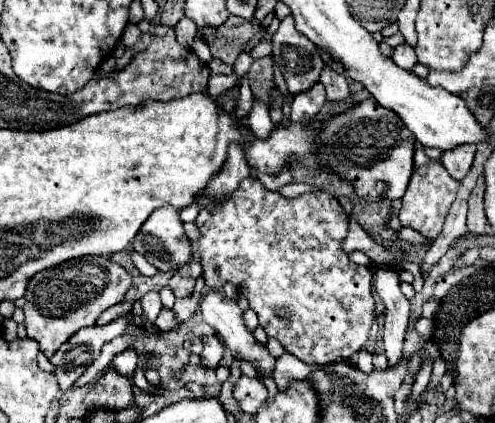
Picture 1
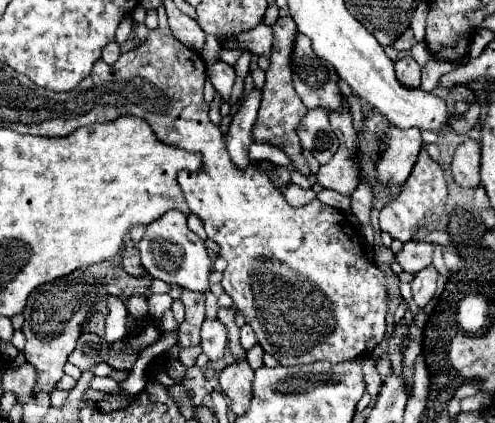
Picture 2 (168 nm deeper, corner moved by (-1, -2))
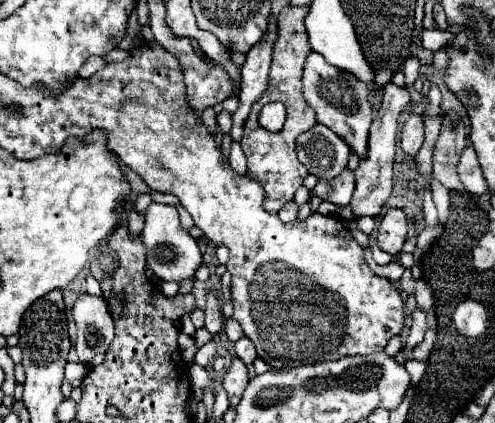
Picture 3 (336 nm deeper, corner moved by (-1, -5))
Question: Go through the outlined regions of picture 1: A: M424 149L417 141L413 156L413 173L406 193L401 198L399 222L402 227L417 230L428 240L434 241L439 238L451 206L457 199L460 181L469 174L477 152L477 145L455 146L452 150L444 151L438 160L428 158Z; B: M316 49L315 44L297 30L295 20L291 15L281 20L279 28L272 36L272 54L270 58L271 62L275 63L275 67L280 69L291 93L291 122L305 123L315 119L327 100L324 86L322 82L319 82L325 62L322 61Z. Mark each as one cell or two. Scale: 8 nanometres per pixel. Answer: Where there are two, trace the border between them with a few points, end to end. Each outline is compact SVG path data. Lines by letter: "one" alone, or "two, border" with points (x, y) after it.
A: two, border (439, 159), (443, 167), (459, 181)
B: two, border (318, 81), (304, 91), (290, 96)

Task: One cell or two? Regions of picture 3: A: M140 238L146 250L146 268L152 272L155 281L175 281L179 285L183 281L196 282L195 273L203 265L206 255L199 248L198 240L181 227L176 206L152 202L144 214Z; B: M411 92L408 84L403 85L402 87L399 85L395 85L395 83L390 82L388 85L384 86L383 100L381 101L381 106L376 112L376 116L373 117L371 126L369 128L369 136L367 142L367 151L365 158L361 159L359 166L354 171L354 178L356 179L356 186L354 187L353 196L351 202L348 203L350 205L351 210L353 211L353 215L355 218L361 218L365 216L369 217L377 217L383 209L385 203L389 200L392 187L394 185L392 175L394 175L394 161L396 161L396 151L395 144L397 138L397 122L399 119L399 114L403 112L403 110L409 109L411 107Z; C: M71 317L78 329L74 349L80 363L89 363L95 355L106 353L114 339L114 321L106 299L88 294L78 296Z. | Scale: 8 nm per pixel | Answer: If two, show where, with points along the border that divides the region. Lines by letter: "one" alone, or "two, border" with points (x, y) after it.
A: one
B: one
C: one

